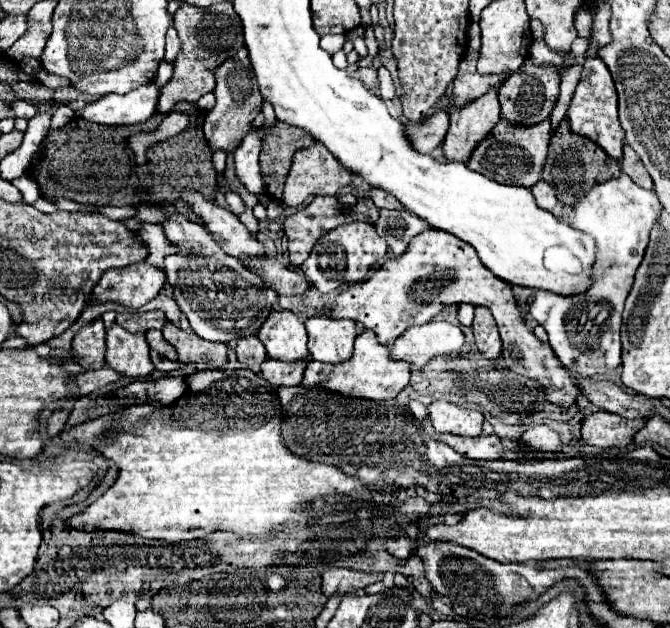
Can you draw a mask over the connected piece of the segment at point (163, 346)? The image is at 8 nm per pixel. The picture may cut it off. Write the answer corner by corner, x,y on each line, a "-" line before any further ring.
151,330
151,332
147,332
145,338
147,338
149,348
157,350
163,358
167,358
167,360
171,360
171,362
177,360
177,352
175,352
175,348
171,348
171,344
163,338
163,334
161,334
159,330

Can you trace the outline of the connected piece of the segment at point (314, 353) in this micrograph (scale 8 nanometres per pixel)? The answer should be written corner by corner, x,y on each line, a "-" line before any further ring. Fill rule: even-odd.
309,318
305,322
309,334
309,352
313,360
337,364
349,360
357,326
353,320
331,320
331,318

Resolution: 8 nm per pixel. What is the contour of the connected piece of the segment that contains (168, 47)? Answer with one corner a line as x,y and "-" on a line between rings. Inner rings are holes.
169,26
169,30
167,30
167,44
165,44
165,60
173,62
177,52
179,52
179,36
177,36
176,29
173,26

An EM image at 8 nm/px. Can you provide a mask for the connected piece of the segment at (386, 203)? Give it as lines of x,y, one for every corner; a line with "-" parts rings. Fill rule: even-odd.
373,190
371,192
371,198
375,202
377,208
391,208
391,210
405,210
401,206
399,200
395,200
395,196
391,196
389,192
383,192
383,190

